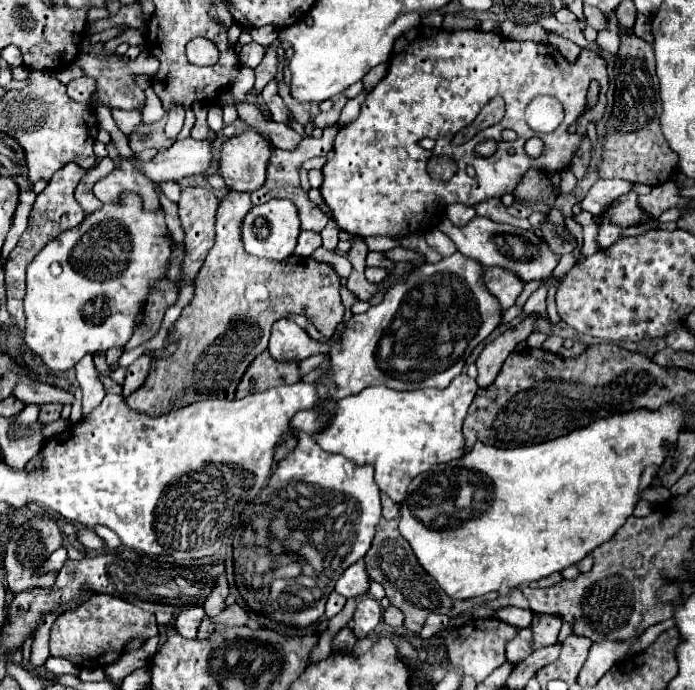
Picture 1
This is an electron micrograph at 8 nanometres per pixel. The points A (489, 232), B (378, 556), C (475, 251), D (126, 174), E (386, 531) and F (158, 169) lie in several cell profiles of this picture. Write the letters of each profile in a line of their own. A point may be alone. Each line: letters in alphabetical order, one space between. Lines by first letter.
A C
B E
D
F

